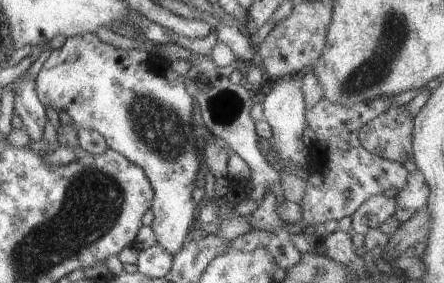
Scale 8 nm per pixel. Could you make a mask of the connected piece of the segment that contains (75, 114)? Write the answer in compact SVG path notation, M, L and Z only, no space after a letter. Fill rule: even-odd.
M94 33L68 37L60 49L53 49L36 79L36 90L44 108L52 107L58 114L66 111L77 130L88 129L100 133L109 149L142 167L154 189L151 206L154 219L150 227L157 244L164 247L170 255L182 249L188 231L196 224L198 206L193 200L193 192L195 187L204 182L200 173L202 161L198 157L201 142L197 133L194 133L192 124L195 100L188 95L184 79L163 58L148 54L142 48L117 49L108 43L102 43Z

